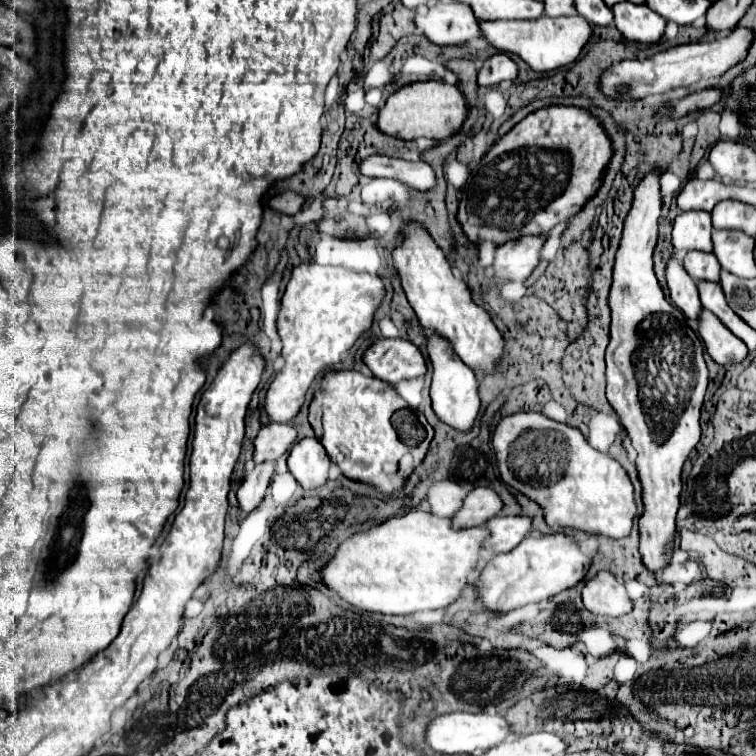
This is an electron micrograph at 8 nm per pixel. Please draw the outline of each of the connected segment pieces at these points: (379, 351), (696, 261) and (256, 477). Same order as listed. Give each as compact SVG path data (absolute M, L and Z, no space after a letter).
M379 337L365 351L363 361L375 377L389 385L423 377L427 371L421 351L401 337Z
M691 251L685 255L683 259L685 263L685 269L687 273L699 281L699 279L705 279L705 281L719 281L719 271L721 271L721 265L717 261L717 257L713 257L713 253L697 253L697 251Z
M263 463L263 465L255 465L251 473L245 473L245 479L237 491L239 509L243 513L251 513L261 505L261 501L265 499L265 491L269 487L273 469L275 469L273 463Z

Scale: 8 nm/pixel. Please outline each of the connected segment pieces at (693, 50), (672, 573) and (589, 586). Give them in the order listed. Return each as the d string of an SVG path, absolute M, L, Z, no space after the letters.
M737 25L727 37L717 41L699 41L677 45L667 51L655 53L645 61L625 59L617 65L611 65L605 73L599 75L599 91L613 101L629 101L629 99L645 99L651 95L665 95L677 87L689 87L703 79L721 77L725 71L735 67L747 57L747 51L755 39L755 31L749 27Z
M687 561L681 565L671 563L663 569L663 583L665 585L673 585L673 583L689 585L695 579L695 575L699 575L699 569L701 569L701 565L697 561Z
M599 571L593 579L585 583L583 605L593 615L609 617L621 617L633 609L631 599L625 593L625 587L609 571Z

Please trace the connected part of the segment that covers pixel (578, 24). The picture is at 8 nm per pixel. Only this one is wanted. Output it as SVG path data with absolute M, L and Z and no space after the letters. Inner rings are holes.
M541 17L535 21L479 21L485 39L503 53L521 57L533 71L553 71L573 63L587 41L591 39L591 25L581 17Z

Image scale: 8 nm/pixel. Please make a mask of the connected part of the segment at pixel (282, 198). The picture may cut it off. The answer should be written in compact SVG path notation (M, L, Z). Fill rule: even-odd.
M285 191L285 193L277 195L277 197L273 197L273 199L269 201L269 205L271 205L273 209L281 211L281 213L287 213L287 215L297 215L297 213L301 211L303 201L305 201L303 197L295 195L295 193L291 193L291 191Z

